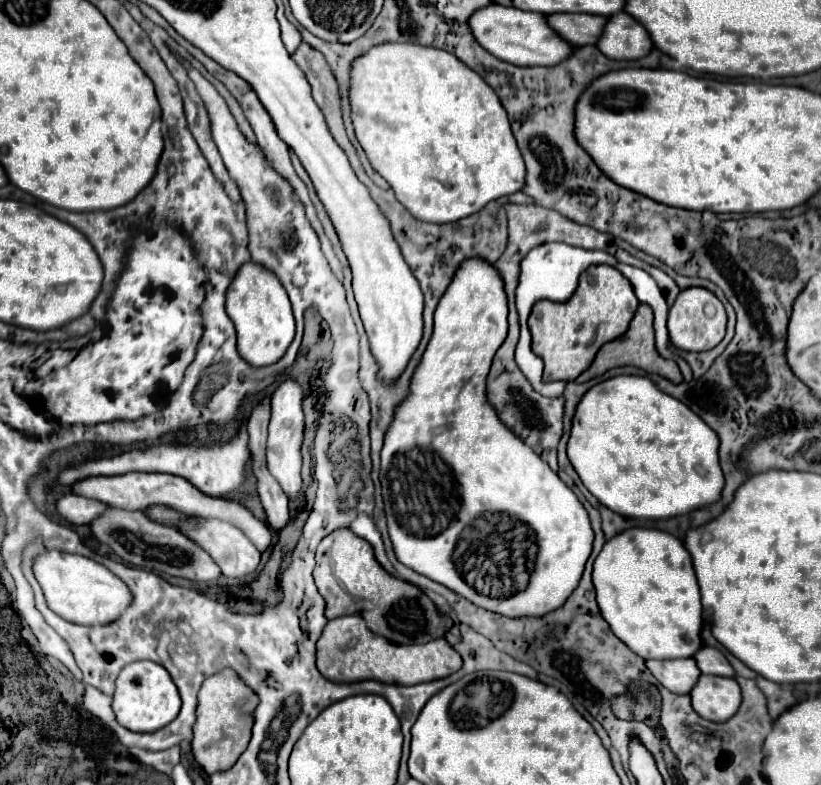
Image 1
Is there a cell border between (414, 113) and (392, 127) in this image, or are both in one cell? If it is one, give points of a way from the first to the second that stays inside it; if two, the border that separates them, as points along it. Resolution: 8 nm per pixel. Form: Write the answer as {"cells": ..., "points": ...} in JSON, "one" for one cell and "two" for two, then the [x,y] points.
{"cells":"one","points":[[402,118]]}

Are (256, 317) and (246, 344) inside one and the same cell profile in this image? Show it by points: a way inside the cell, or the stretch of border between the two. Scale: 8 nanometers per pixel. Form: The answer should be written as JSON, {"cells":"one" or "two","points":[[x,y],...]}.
{"cells":"one","points":[[249,331]]}

